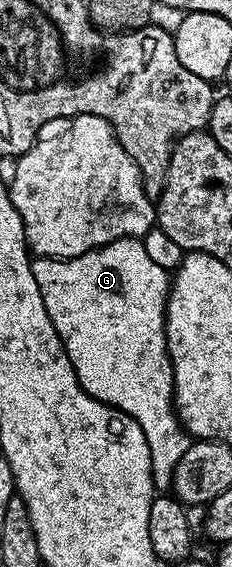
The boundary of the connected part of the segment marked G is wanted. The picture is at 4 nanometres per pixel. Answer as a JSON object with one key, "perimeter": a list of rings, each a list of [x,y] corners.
{"perimeter":[[[121,238],[75,258],[35,257],[30,267],[32,276],[36,276],[36,284],[40,284],[50,322],[68,352],[68,360],[72,360],[72,368],[84,392],[132,416],[132,420],[144,428],[144,440],[148,440],[148,448],[154,456],[155,483],[170,484],[178,460],[192,442],[173,410],[172,364],[168,344],[164,340],[164,303],[170,295],[171,275],[154,266],[148,252],[144,252],[140,238]]]}

